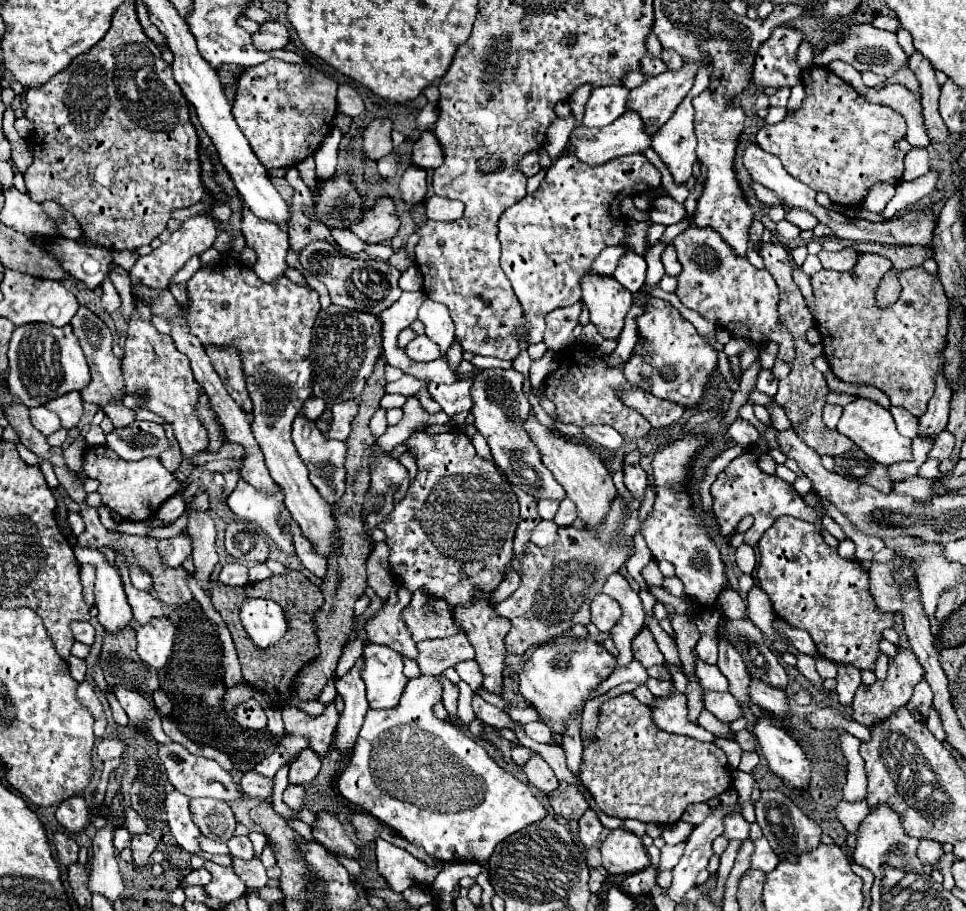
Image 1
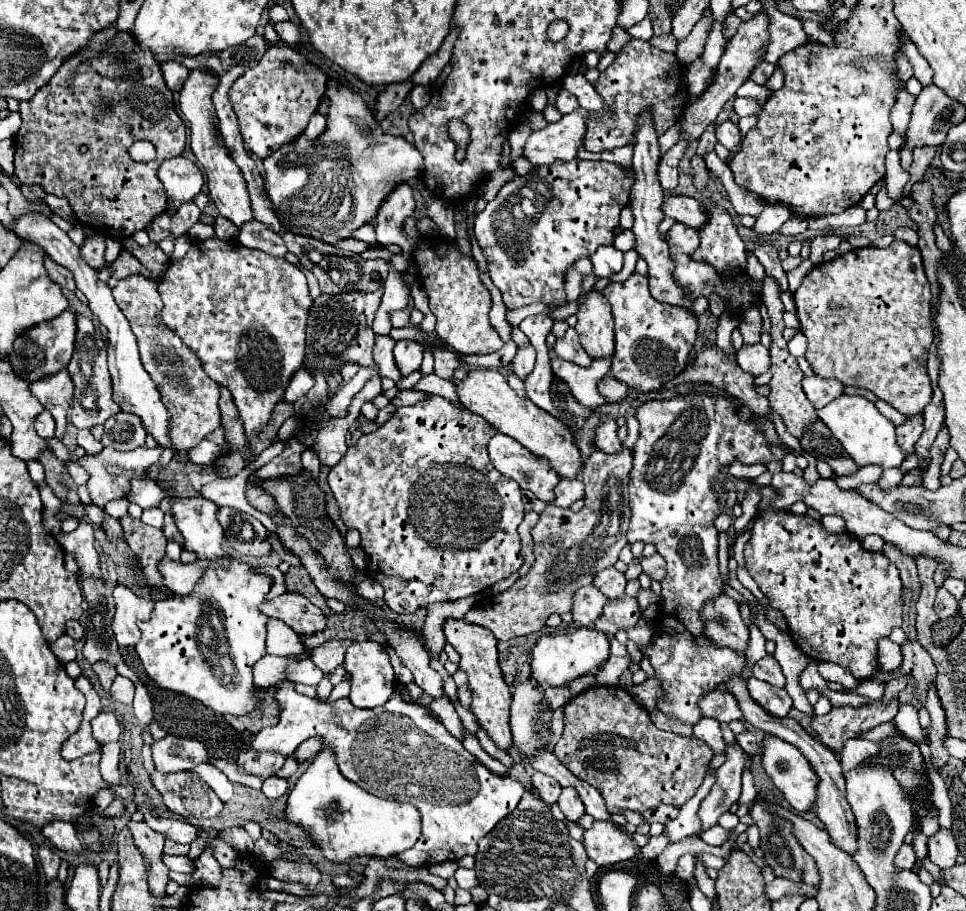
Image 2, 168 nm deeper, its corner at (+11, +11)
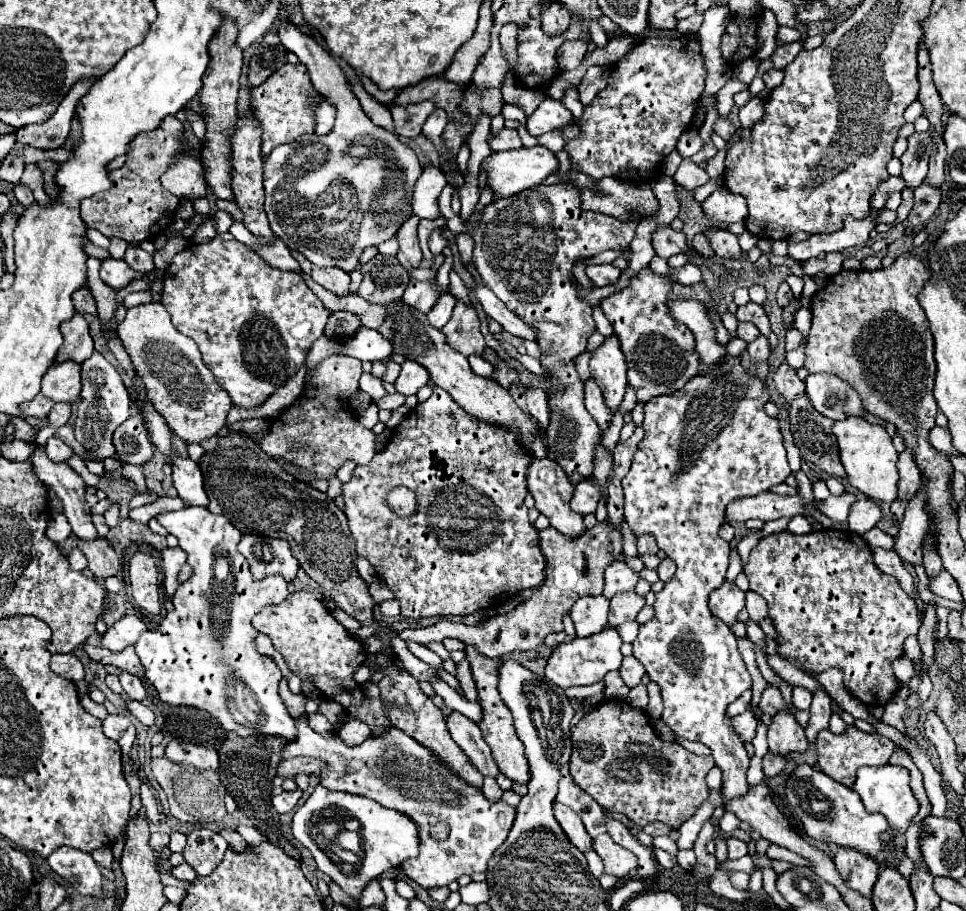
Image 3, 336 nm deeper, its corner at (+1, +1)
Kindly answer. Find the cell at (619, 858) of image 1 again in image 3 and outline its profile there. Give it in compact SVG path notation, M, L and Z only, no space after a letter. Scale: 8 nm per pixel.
M602 834L602 836L594 838L594 850L602 858L606 874L626 878L636 868L636 856L630 850L616 844L610 838L610 834Z

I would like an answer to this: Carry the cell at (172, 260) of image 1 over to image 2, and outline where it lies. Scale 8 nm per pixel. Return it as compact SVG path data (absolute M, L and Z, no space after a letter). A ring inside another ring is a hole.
M132 274L128 278L118 280L118 286L112 292L114 292L116 304L128 318L130 328L138 340L144 370L156 382L156 386L162 394L162 404L170 412L168 436L172 440L174 450L180 454L180 452L188 452L192 446L196 446L200 440L204 440L206 434L220 428L220 410L218 410L220 386L212 378L208 378L208 374L202 370L196 354L192 354L192 350L188 350L188 346L184 346L184 342L178 338L178 334L168 330L168 326L164 326L160 322L162 300L160 300L156 286L158 284L152 278L142 276L142 274ZM170 370L178 372L178 382L172 378Z

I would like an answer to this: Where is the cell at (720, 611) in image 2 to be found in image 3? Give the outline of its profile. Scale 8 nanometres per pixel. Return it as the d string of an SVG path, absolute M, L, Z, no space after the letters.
M724 582L720 588L710 592L708 608L714 612L714 616L732 626L738 612L744 608L744 592L734 582Z

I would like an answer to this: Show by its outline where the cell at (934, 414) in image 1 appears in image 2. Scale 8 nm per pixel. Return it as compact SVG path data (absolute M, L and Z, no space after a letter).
M916 414L916 416L906 416L904 424L900 424L896 428L896 436L900 446L904 446L906 456L910 456L914 452L914 444L920 440L924 430L924 414Z

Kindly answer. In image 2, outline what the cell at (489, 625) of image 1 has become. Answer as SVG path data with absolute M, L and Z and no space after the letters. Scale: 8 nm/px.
M448 618L444 622L444 634L448 644L452 644L456 648L456 652L460 654L460 670L464 670L468 674L470 680L470 688L472 688L472 712L476 714L478 722L486 728L488 736L494 740L494 744L502 750L506 750L512 744L512 734L510 734L510 704L512 704L512 692L506 686L504 678L502 678L502 670L498 666L498 652L496 652L496 644L498 640L494 638L494 634L480 626L480 624L470 624L464 620L456 620L456 618Z

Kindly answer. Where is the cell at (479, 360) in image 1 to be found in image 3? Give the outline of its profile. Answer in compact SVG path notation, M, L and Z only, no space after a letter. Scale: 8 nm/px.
M398 392L394 394L387 394L385 397L379 400L373 400L379 409L386 409L393 411L404 404L406 397Z

